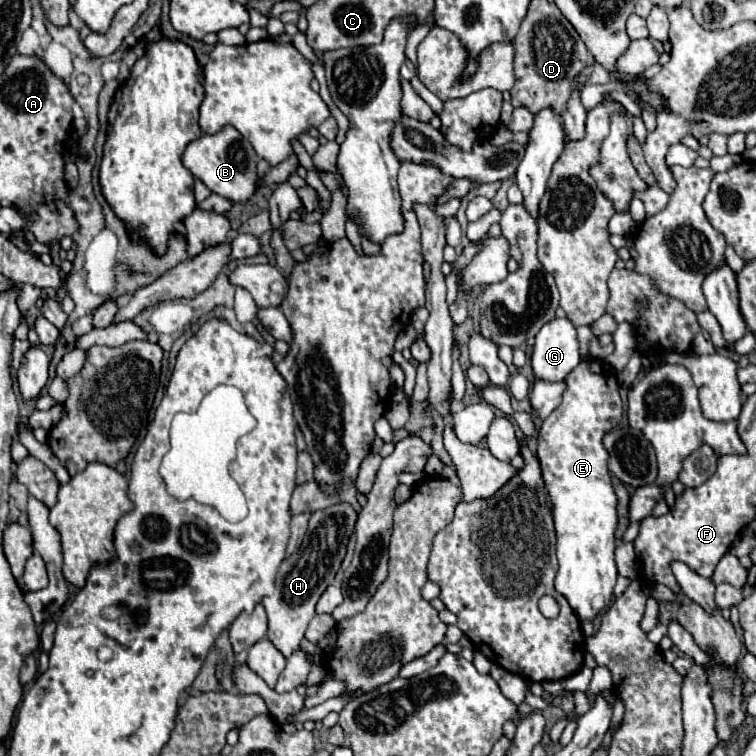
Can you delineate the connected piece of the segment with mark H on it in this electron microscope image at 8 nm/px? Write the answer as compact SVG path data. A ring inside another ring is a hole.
M340 502L324 510L316 510L310 518L308 532L302 540L298 556L288 556L286 566L280 566L276 592L262 600L268 614L268 638L288 658L296 646L300 646L304 632L314 618L314 606L322 592L334 582L334 576L346 556L346 546L356 526L356 510L352 504Z

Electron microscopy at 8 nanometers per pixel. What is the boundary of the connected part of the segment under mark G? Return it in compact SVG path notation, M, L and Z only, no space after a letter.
M568 318L546 322L532 350L534 374L542 380L564 380L580 364L576 328Z

